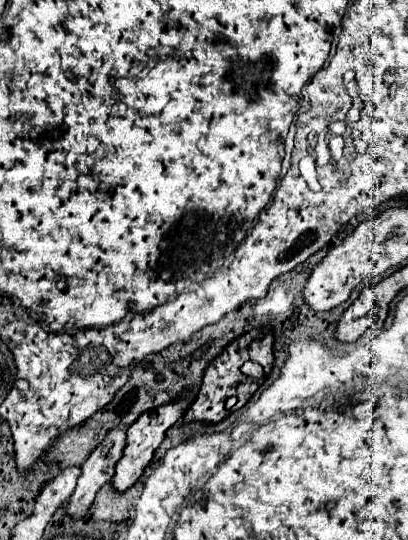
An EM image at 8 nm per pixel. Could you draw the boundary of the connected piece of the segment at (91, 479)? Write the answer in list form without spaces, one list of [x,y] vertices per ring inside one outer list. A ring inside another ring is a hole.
[[[116,426],[116,428],[108,430],[102,444],[98,448],[94,448],[90,458],[82,464],[80,482],[68,500],[68,514],[72,518],[86,516],[96,492],[106,482],[112,480],[116,462],[122,458],[124,446],[126,446],[126,428]]]

